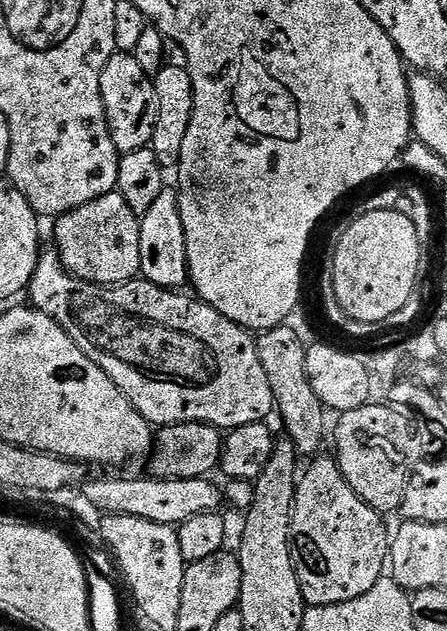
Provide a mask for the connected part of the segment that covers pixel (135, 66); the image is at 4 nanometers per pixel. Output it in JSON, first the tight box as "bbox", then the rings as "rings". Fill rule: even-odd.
{"bbox":[102,51,160,155],"rings":[[[117,51],[108,60],[102,71],[102,97],[116,150],[123,155],[149,148],[154,139],[154,131],[158,127],[160,104],[153,74],[142,69],[142,63],[138,63],[135,52]]]}

